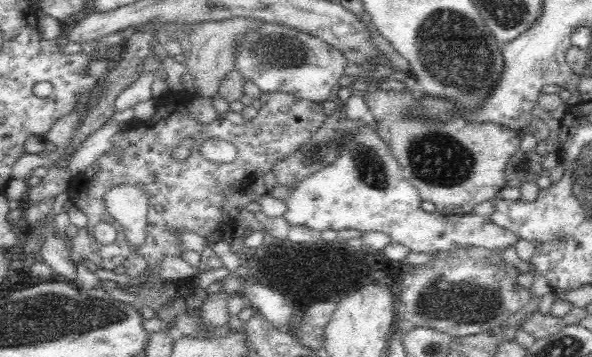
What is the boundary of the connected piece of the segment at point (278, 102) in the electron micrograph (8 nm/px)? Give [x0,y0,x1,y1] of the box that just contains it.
[68,92,327,270]

